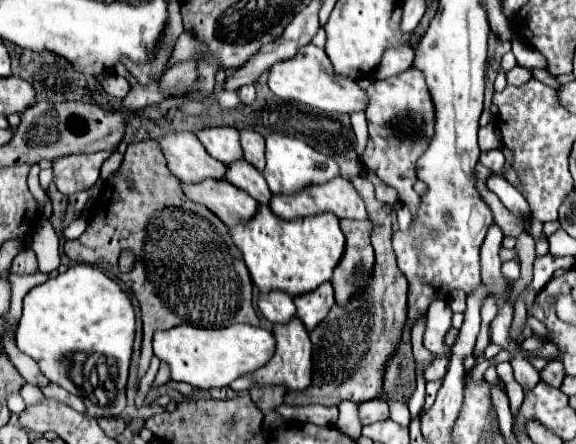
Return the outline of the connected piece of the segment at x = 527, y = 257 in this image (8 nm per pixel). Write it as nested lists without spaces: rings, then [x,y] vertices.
[[[523,232],[516,238],[515,248],[520,259],[520,278],[514,283],[514,290],[510,297],[511,302],[515,302],[521,291],[532,281],[533,263],[536,258],[535,241],[527,232]]]

